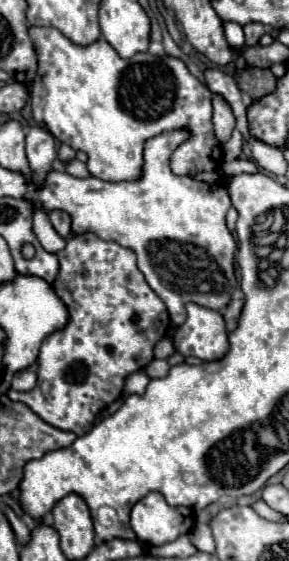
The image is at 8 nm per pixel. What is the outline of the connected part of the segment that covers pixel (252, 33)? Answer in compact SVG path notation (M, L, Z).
M261 23L245 25L245 39L247 39L247 43L257 43L263 35L265 35L265 25L261 25Z

